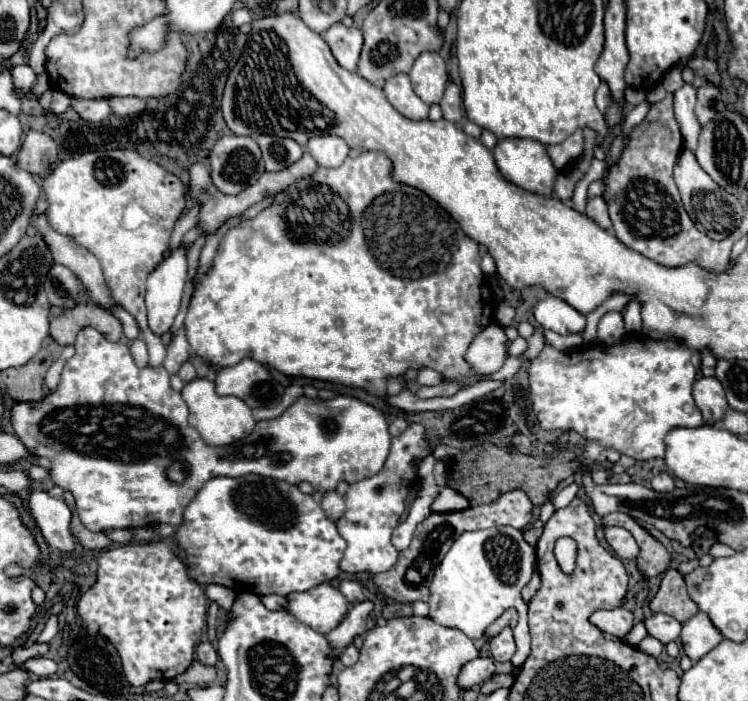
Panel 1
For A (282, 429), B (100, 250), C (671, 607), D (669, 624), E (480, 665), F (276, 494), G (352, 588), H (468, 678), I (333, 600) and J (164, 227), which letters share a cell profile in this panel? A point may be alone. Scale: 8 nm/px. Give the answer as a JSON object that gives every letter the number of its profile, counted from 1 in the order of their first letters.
{"A":1,"B":2,"C":3,"D":4,"E":5,"F":6,"G":7,"H":5,"I":8,"J":2}

